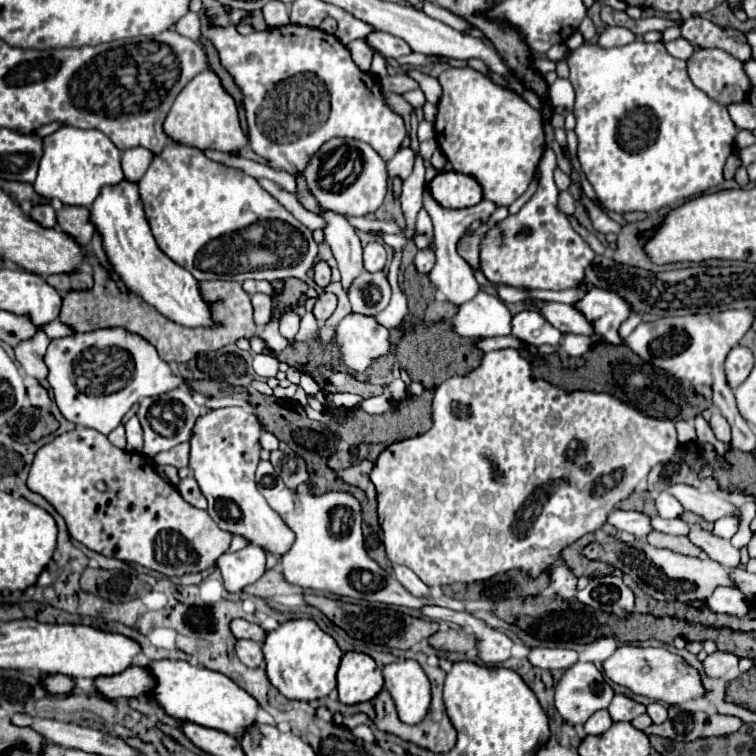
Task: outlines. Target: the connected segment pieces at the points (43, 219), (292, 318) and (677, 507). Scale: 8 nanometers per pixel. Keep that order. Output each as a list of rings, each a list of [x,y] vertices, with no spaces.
[[[39,204],[39,206],[33,206],[31,208],[31,218],[35,222],[39,222],[43,228],[57,228],[57,218],[55,218],[55,212],[49,204]]]
[[[285,308],[285,312],[283,312],[283,316],[281,316],[281,334],[289,340],[289,346],[293,346],[295,344],[295,334],[297,334],[297,330],[299,330],[299,314],[297,314],[297,310],[293,310],[293,308]]]
[[[661,492],[655,502],[657,502],[657,510],[661,518],[679,518],[683,514],[681,502],[669,492]]]

